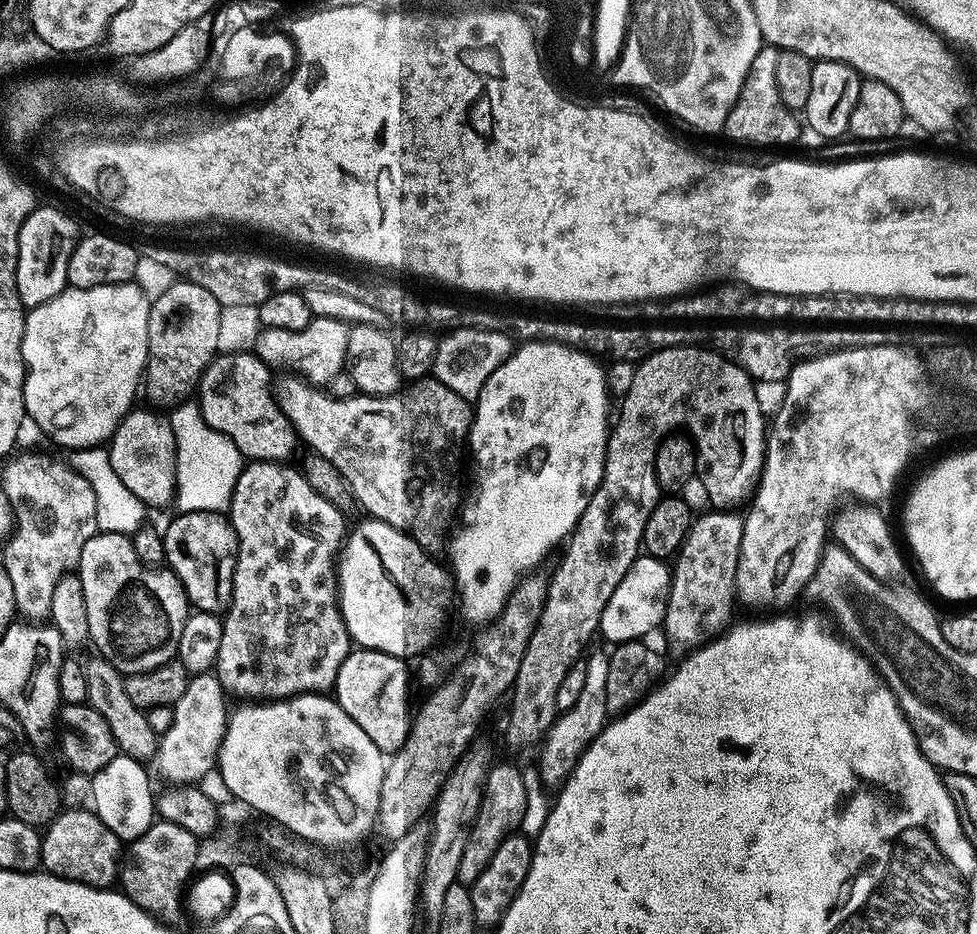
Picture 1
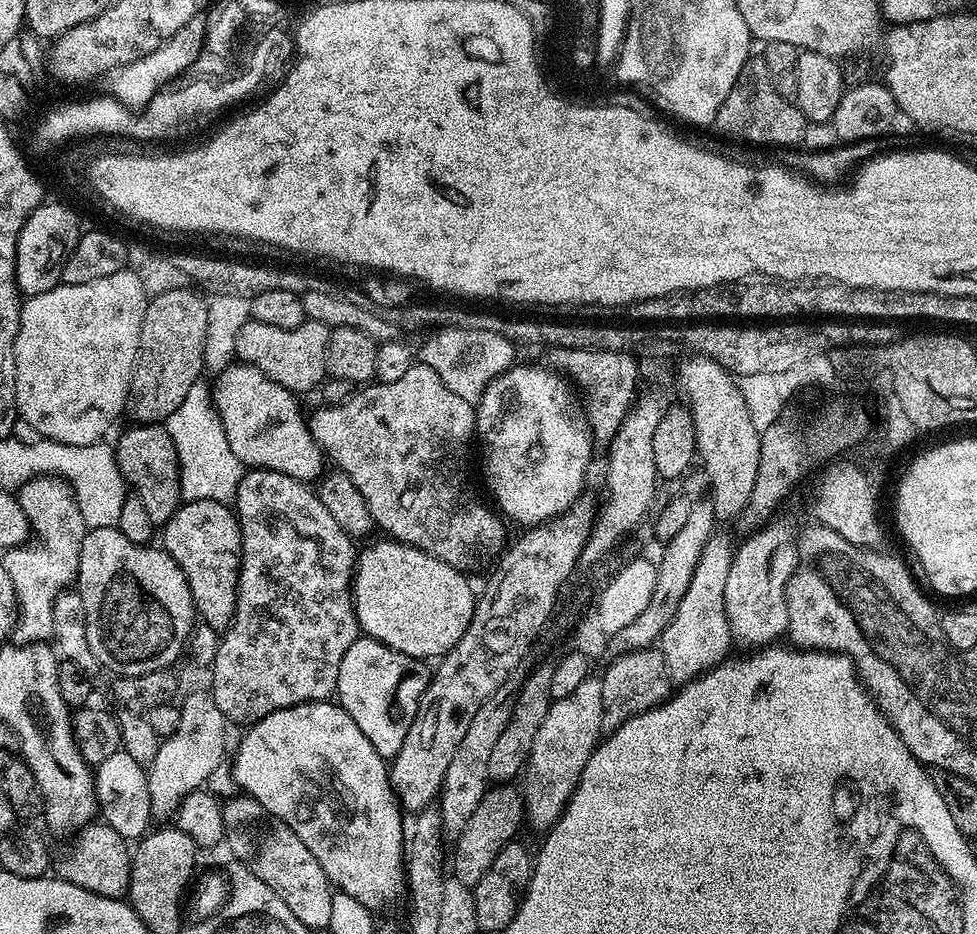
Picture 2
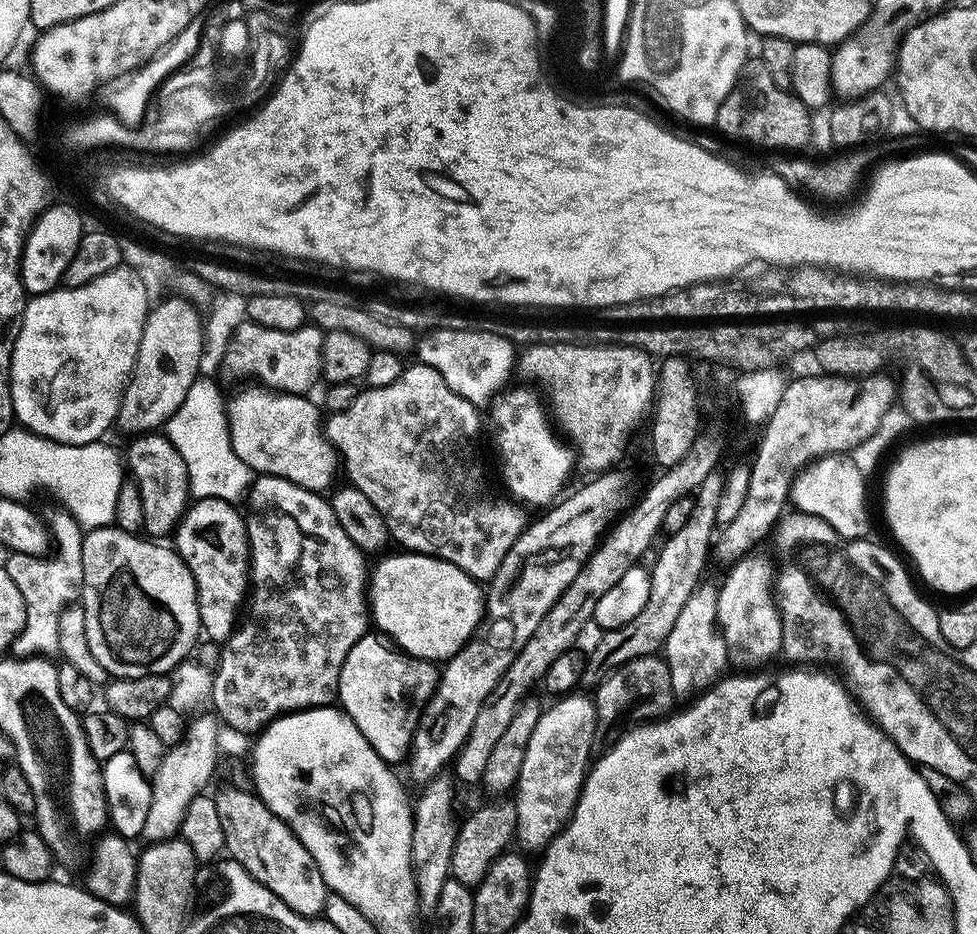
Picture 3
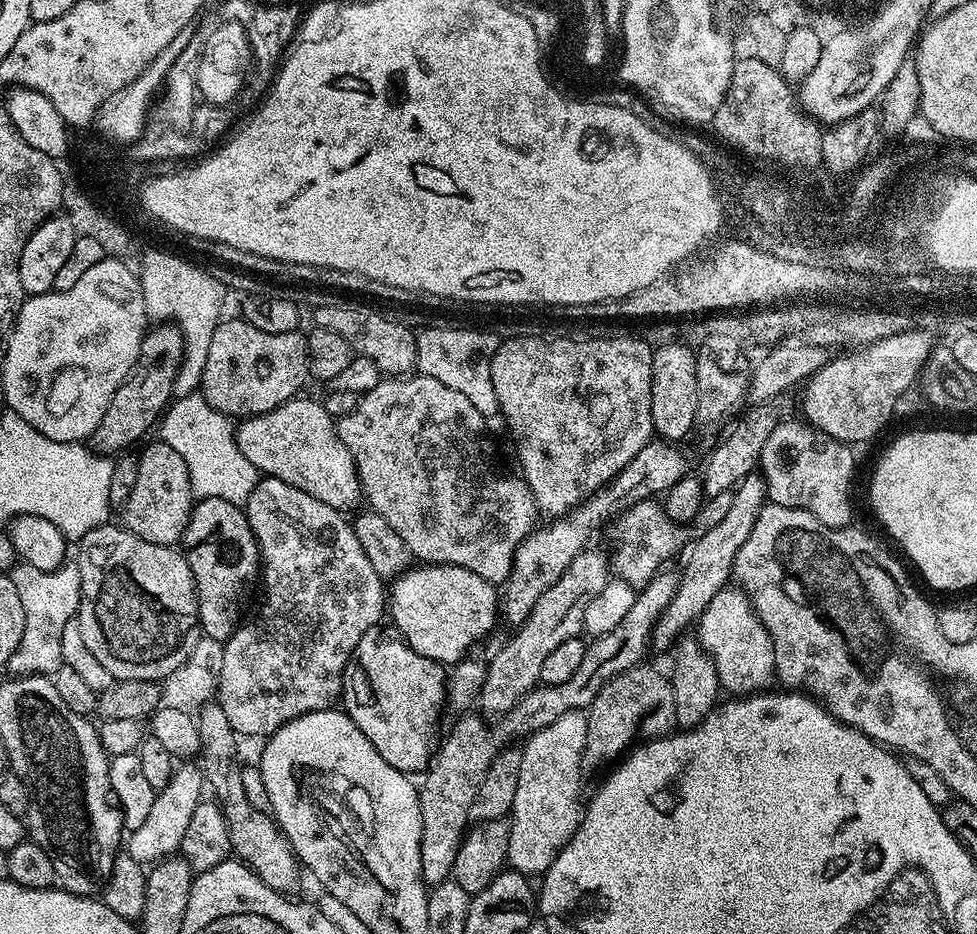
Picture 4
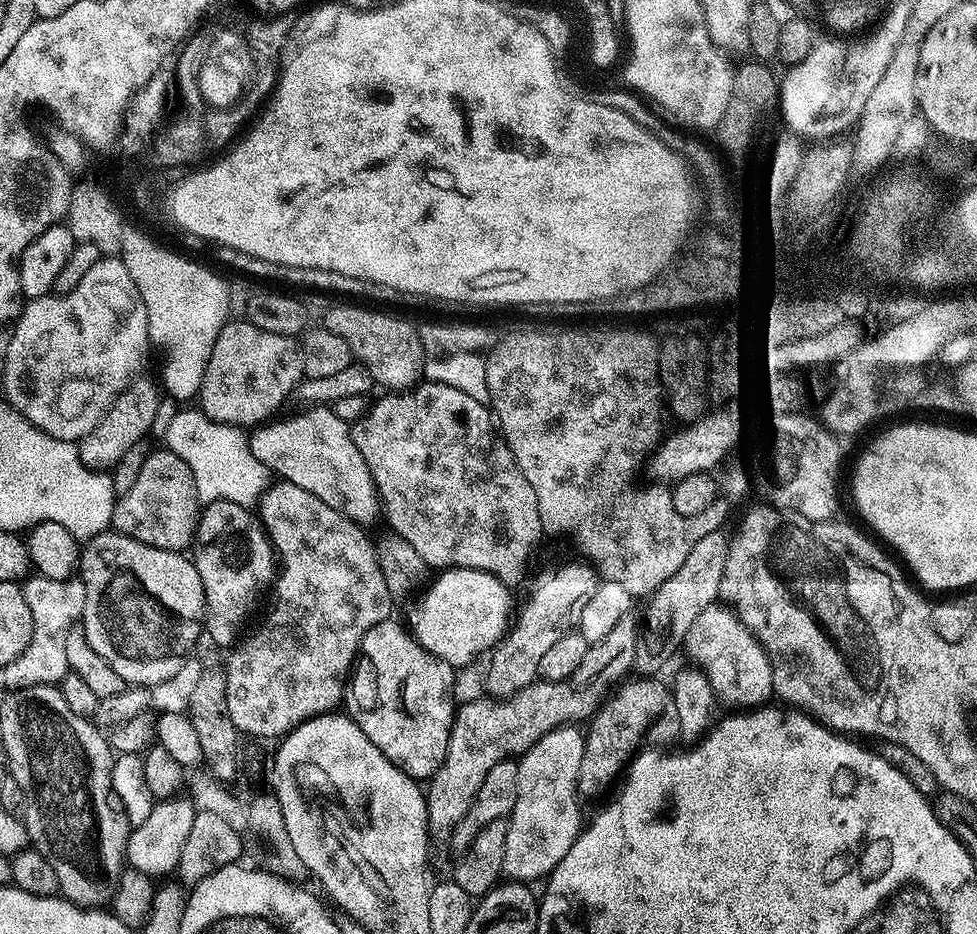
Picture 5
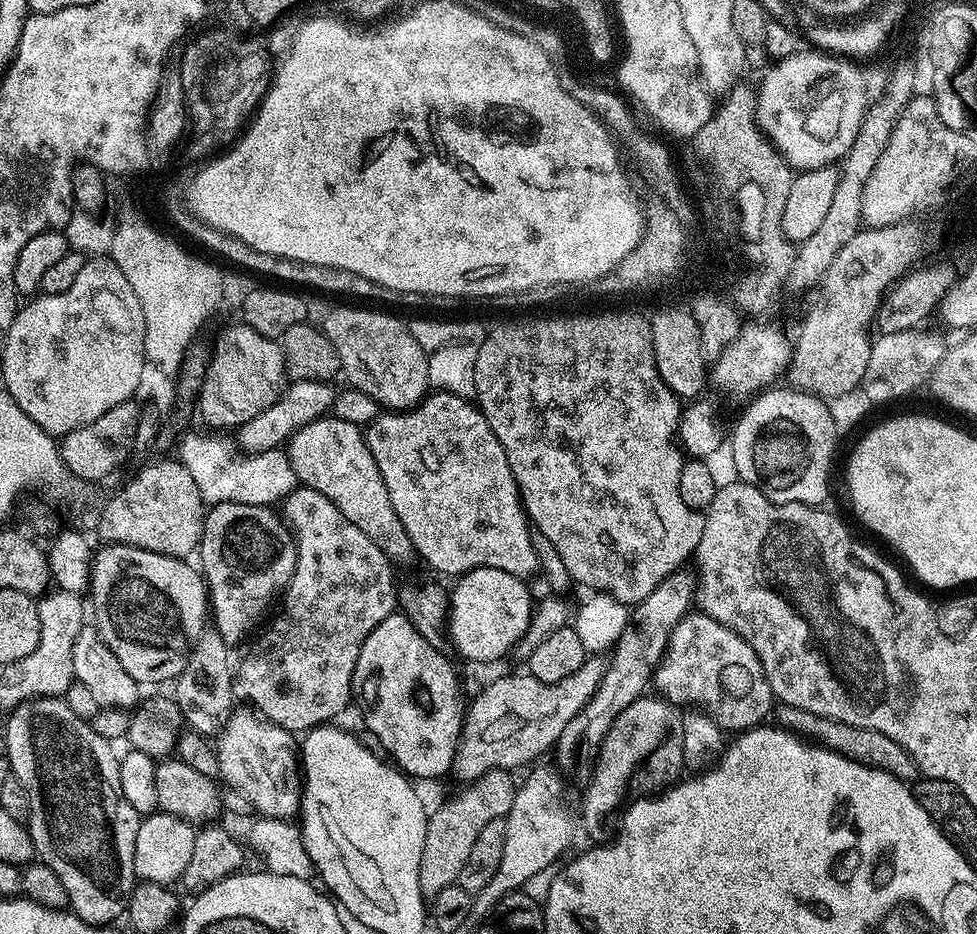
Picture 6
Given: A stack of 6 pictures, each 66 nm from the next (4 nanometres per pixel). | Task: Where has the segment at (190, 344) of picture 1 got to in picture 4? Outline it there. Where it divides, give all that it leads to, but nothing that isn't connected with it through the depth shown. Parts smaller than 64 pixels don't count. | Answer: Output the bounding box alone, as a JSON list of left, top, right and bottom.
[90,326,184,453]

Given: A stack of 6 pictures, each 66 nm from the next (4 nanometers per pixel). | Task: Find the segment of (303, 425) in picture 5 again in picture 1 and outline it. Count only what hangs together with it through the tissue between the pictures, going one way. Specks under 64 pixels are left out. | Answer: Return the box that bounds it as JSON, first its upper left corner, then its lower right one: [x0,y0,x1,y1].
[198,351,298,462]

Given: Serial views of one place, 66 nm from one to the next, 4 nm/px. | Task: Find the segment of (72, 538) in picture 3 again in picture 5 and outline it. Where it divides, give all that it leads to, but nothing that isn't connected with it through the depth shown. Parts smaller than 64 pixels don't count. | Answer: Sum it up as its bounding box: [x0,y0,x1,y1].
[2,574,86,689]

